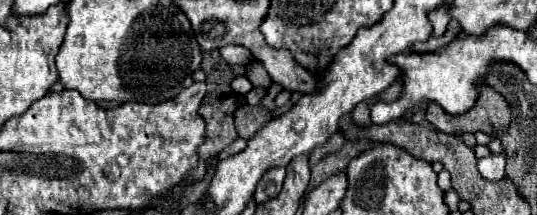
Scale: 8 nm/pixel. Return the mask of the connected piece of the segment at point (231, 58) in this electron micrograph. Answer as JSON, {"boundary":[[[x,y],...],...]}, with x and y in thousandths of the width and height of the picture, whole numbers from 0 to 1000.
{"boundary":[[[417,214],[417,223],[410,223],[410,251],[425,298],[458,307],[469,279],[469,251],[454,214]]]}

